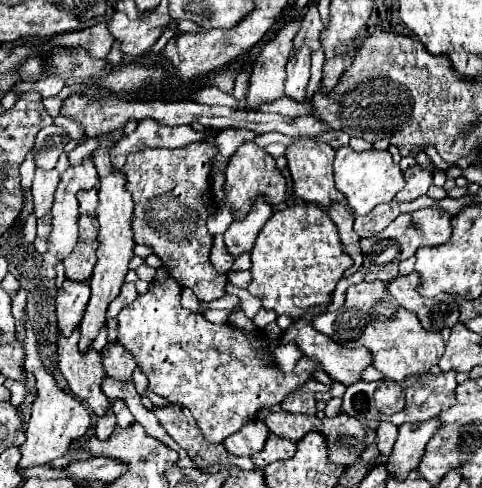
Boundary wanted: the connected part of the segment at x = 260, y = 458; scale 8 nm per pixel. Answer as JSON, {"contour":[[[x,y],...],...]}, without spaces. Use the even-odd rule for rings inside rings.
{"contour":[[[270,432],[268,442],[264,444],[264,450],[260,450],[260,454],[254,454],[252,462],[256,464],[256,468],[264,468],[270,462],[292,458],[294,454],[296,454],[296,444],[292,444],[290,440],[280,438],[280,436],[276,436],[276,434]]]}

